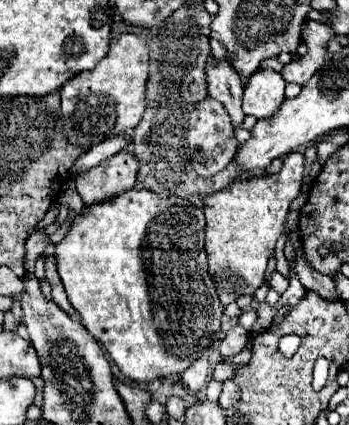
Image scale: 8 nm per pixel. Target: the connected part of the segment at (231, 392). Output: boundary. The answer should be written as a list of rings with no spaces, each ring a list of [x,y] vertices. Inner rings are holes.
[[[228,379],[228,381],[224,381],[224,389],[222,389],[222,395],[220,395],[220,407],[222,409],[228,409],[228,407],[232,407],[236,401],[240,399],[240,389],[238,389],[238,385],[232,381],[232,379]]]

